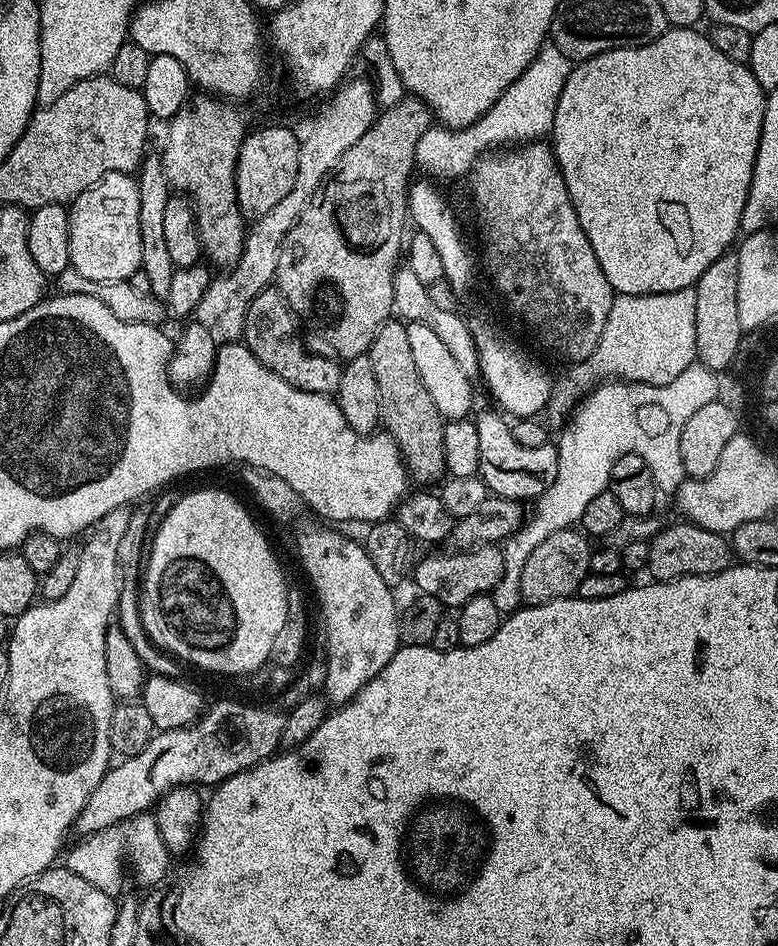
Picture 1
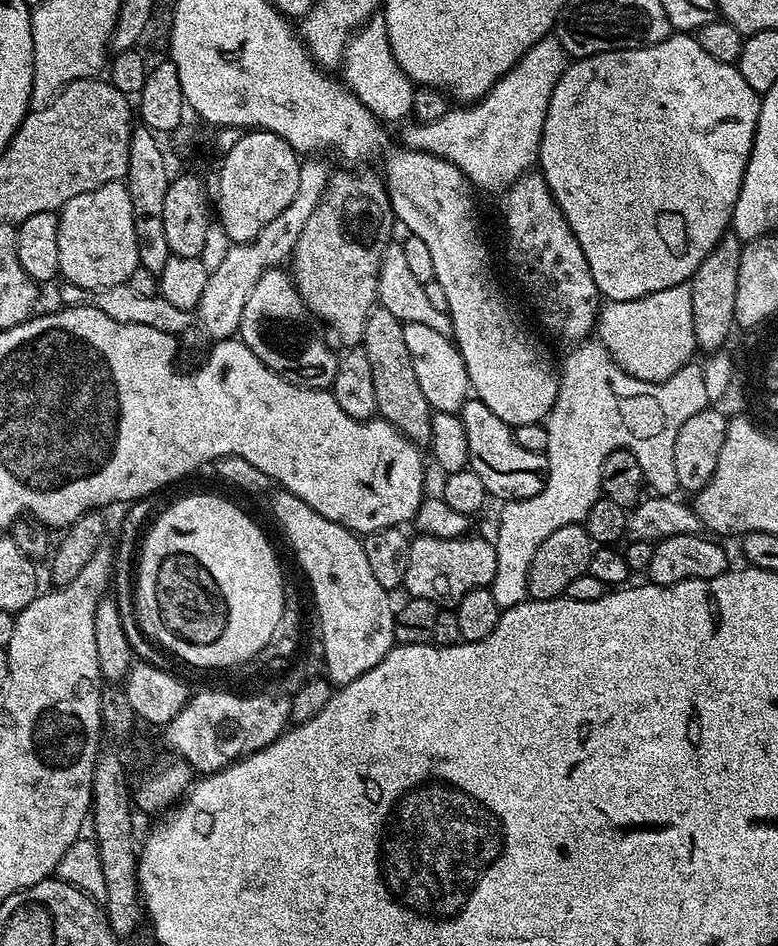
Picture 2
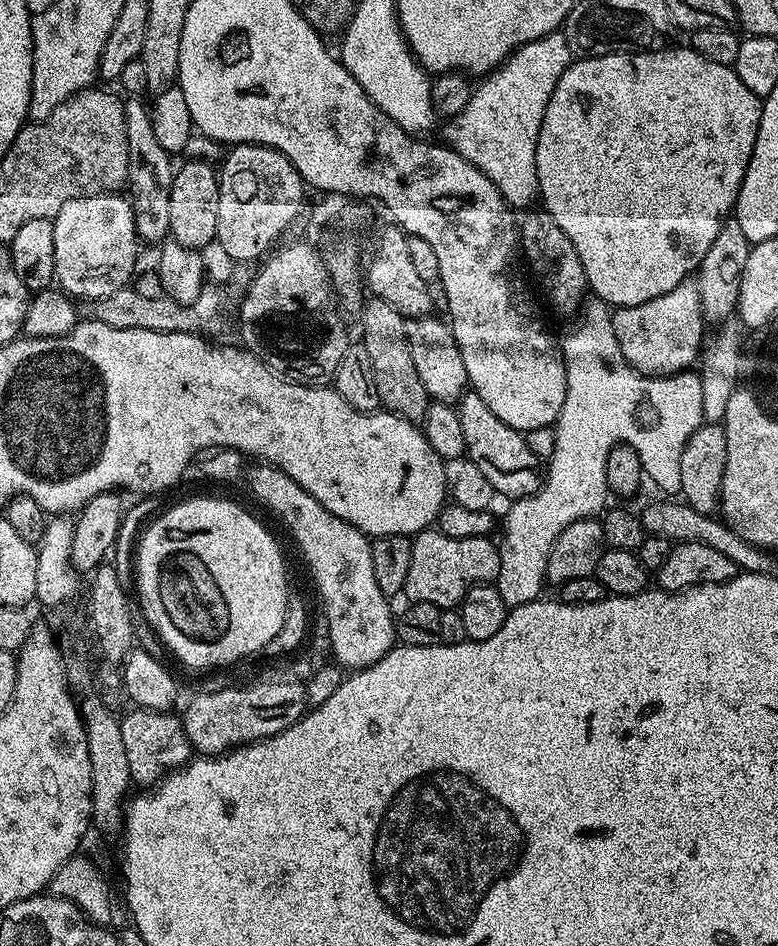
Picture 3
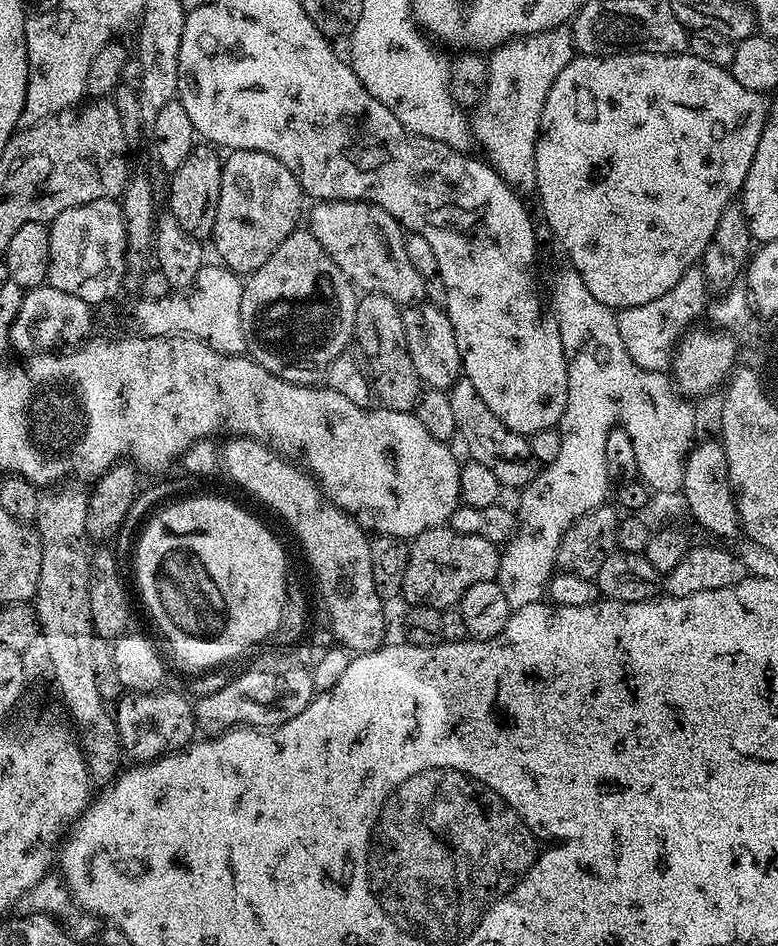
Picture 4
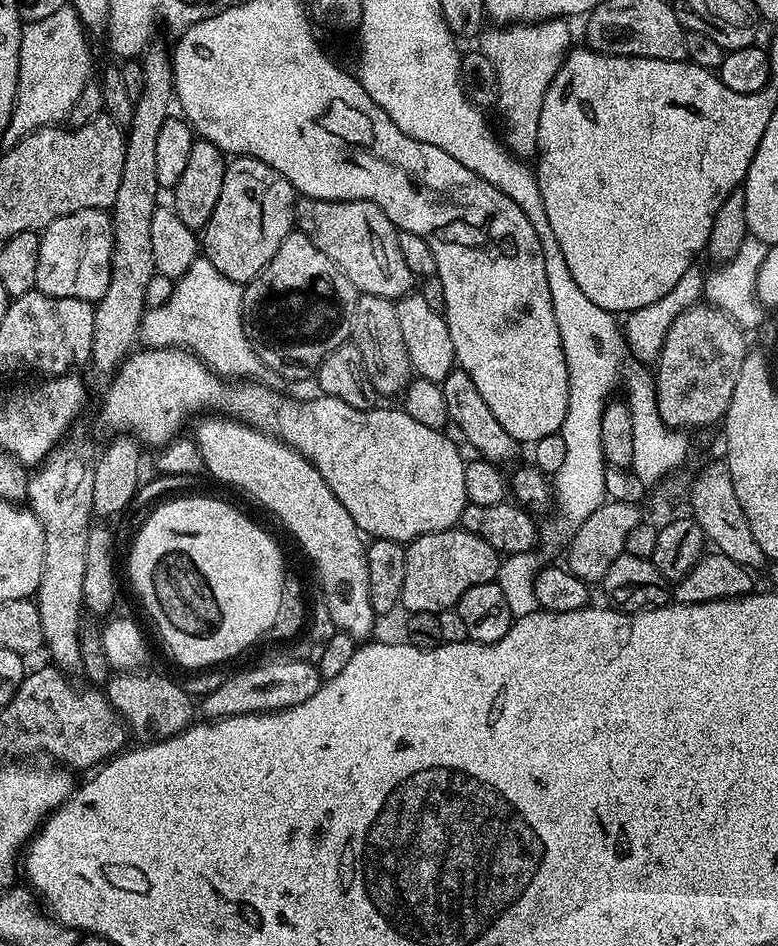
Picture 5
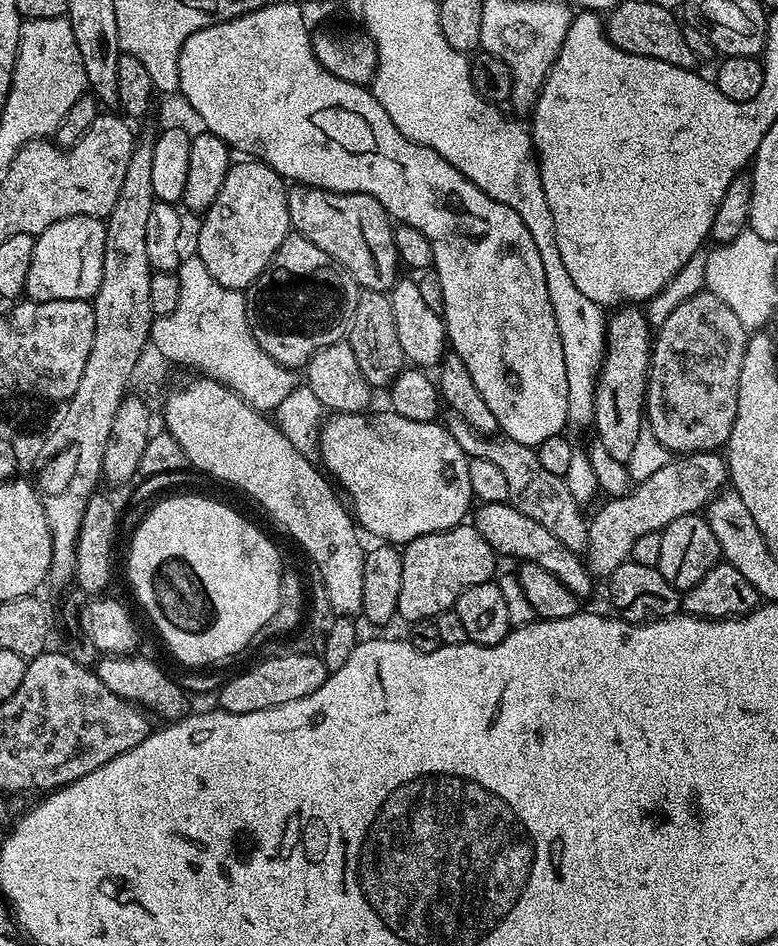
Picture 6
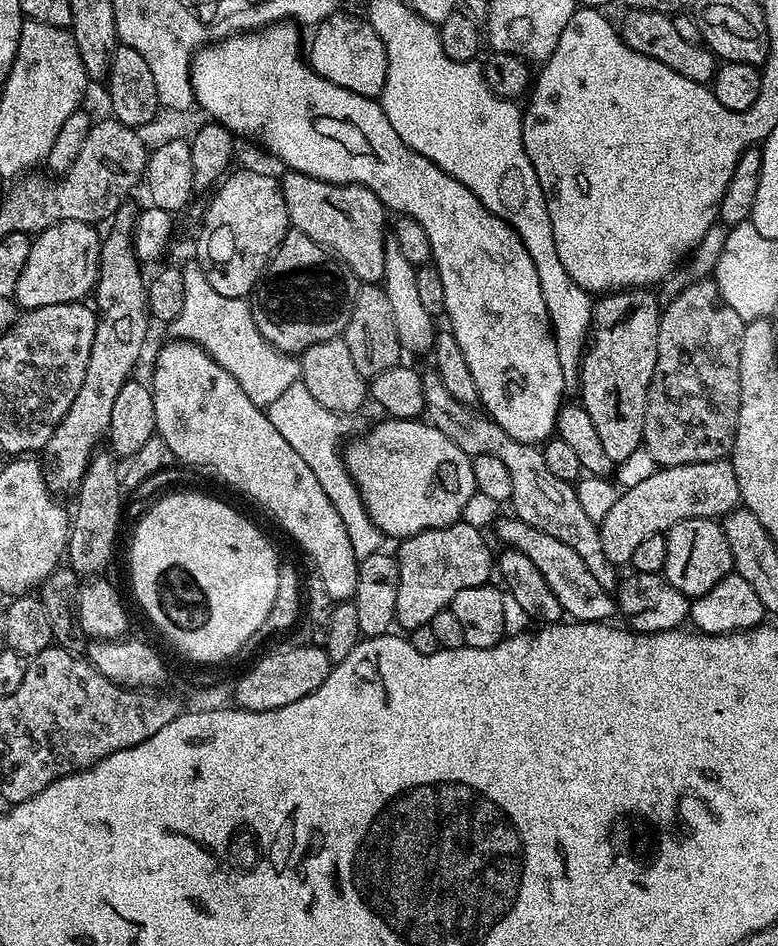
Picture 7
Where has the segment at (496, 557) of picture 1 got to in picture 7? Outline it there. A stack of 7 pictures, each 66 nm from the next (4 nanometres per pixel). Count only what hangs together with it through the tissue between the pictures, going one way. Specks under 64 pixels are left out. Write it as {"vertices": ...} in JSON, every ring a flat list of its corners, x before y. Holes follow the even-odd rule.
{"vertices":[[463,522,445,528,428,528,399,541,400,552,395,553,398,562,398,606,396,624,411,630,431,624,434,614,445,611,451,605,458,590,470,586,482,586,494,576,494,552,488,549,481,529]]}

